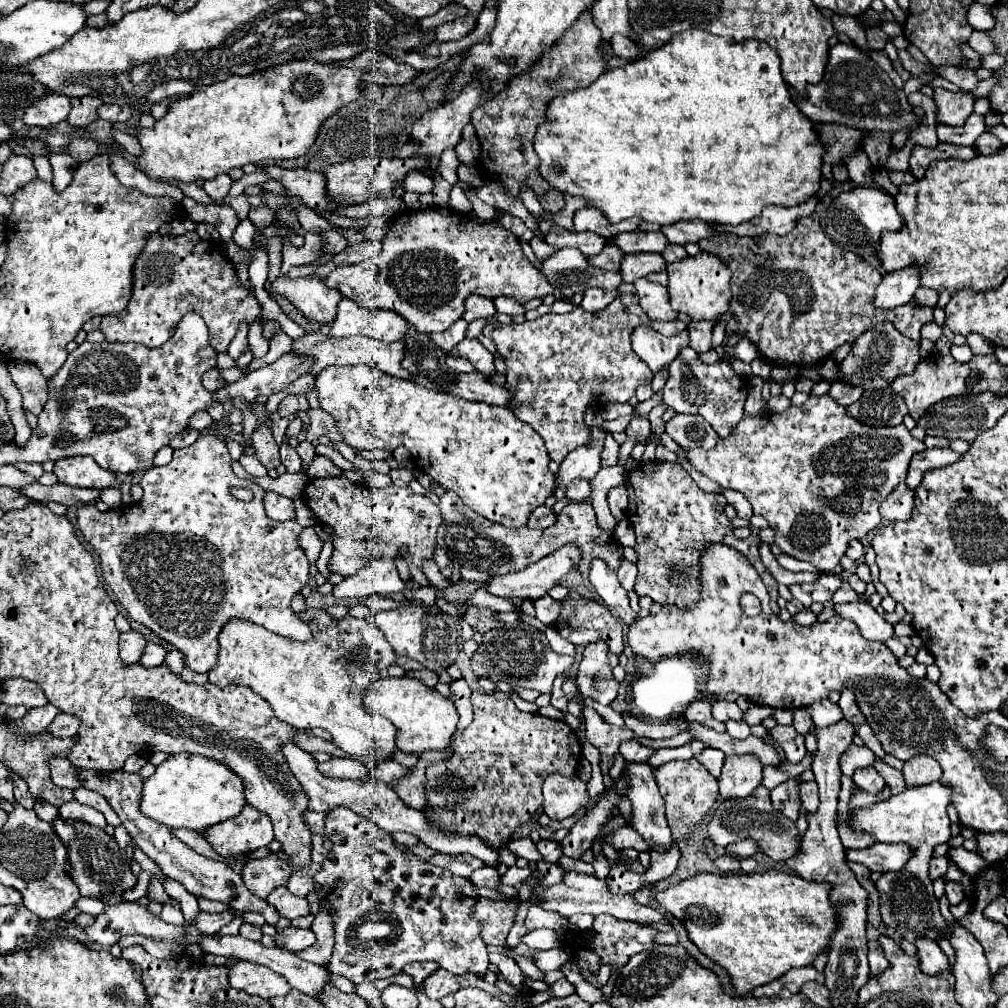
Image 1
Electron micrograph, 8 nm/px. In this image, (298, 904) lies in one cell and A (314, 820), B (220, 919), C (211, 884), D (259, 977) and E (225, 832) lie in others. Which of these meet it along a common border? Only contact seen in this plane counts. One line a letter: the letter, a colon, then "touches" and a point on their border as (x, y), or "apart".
A: apart
B: apart
C: touches (273, 907)
D: apart
E: apart

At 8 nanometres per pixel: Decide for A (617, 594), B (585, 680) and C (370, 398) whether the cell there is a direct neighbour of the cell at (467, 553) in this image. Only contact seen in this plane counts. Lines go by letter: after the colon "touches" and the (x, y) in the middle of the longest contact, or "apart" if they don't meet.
A: touches (605, 564)
B: apart
C: touches (480, 514)

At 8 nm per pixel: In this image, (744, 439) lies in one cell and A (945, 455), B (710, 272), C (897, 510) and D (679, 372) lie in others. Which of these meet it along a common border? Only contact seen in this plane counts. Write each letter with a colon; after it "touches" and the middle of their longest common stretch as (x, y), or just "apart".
A: touches (910, 462)
B: apart
C: touches (885, 498)
D: touches (732, 430)

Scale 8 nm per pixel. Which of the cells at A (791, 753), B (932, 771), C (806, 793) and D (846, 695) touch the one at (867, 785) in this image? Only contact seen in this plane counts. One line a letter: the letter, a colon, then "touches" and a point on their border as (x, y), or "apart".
A: apart
B: apart
C: apart
D: apart

